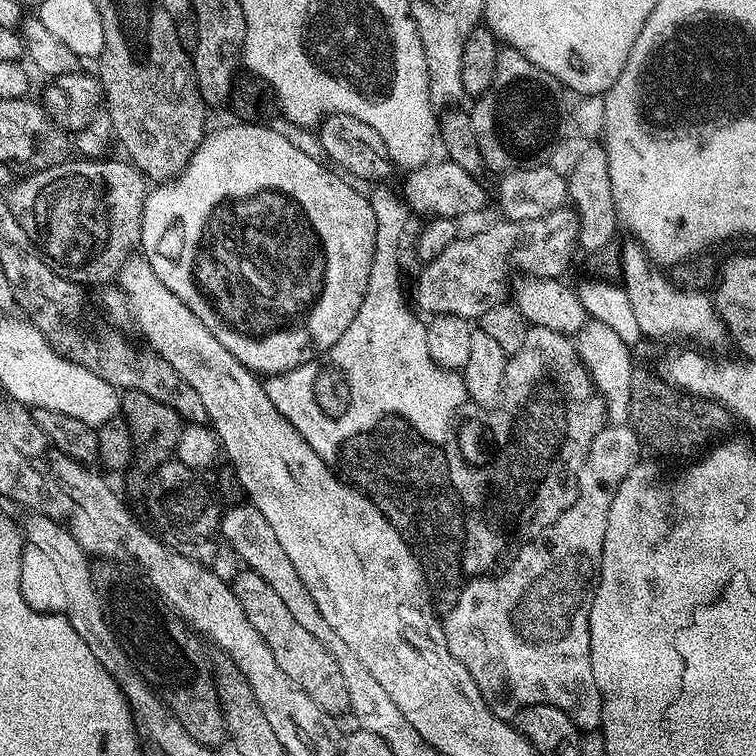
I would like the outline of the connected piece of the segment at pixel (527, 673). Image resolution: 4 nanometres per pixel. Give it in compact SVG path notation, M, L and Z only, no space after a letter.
M616 422L611 426L605 426L599 434L594 438L594 442L590 442L590 450L586 454L586 462L584 463L584 471L580 477L580 493L576 496L574 506L570 506L570 510L566 510L543 532L533 536L531 541L524 545L515 556L512 557L510 563L499 574L493 575L491 578L472 578L461 587L459 596L455 597L452 609L448 612L448 617L443 617L444 637L446 638L446 646L450 646L450 654L454 654L454 658L462 666L466 666L466 670L470 670L470 678L474 678L474 682L478 686L478 690L482 694L482 698L490 706L490 710L498 718L511 721L517 712L524 708L529 708L532 704L551 704L553 702L564 702L568 696L568 704L566 703L566 711L568 717L576 723L576 727L581 733L597 731L602 722L602 698L598 686L594 682L594 674L592 673L592 663L590 662L590 606L594 602L594 594L596 587L600 581L600 567L602 566L602 546L606 538L606 518L610 514L610 502L614 502L614 494L618 494L618 486L622 486L622 478L626 478L626 474L630 474L630 470L641 459L642 445L640 439L636 437L636 431L627 423Z

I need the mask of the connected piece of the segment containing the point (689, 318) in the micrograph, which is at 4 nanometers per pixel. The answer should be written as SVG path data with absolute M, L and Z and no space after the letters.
M639 242L631 243L620 252L619 279L629 295L642 336L653 336L656 340L677 336L680 340L697 340L700 344L716 344L720 339L725 339L726 329L716 312L713 297L707 291L687 292L685 288L677 288L665 273L664 276L660 273L663 271Z

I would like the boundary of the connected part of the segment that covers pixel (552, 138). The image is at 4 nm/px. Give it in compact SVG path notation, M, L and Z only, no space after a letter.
M501 47L494 82L490 82L483 96L475 97L476 105L470 109L474 137L488 172L503 174L547 164L562 129L560 92L561 85L546 70L538 70L526 54Z

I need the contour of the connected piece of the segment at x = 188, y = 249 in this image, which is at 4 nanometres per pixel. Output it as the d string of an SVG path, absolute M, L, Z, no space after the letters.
M231 123L217 132L209 131L205 135L204 141L198 146L198 150L194 150L190 162L175 180L157 183L156 188L149 191L144 200L139 247L144 259L150 262L154 274L162 278L162 286L166 286L170 294L178 297L196 315L198 322L202 322L202 326L206 326L206 330L210 330L210 334L214 334L214 338L218 338L218 342L222 342L222 346L226 346L226 350L230 350L230 354L238 358L238 362L242 362L254 373L269 377L294 370L303 364L312 364L315 356L320 356L323 352L331 353L338 338L342 338L346 326L354 322L358 306L362 306L366 286L370 282L370 262L374 262L374 210L371 199L367 195L363 196L355 188L355 183L349 182L327 163L319 164L310 153L303 152L294 141L275 132L272 126Z

